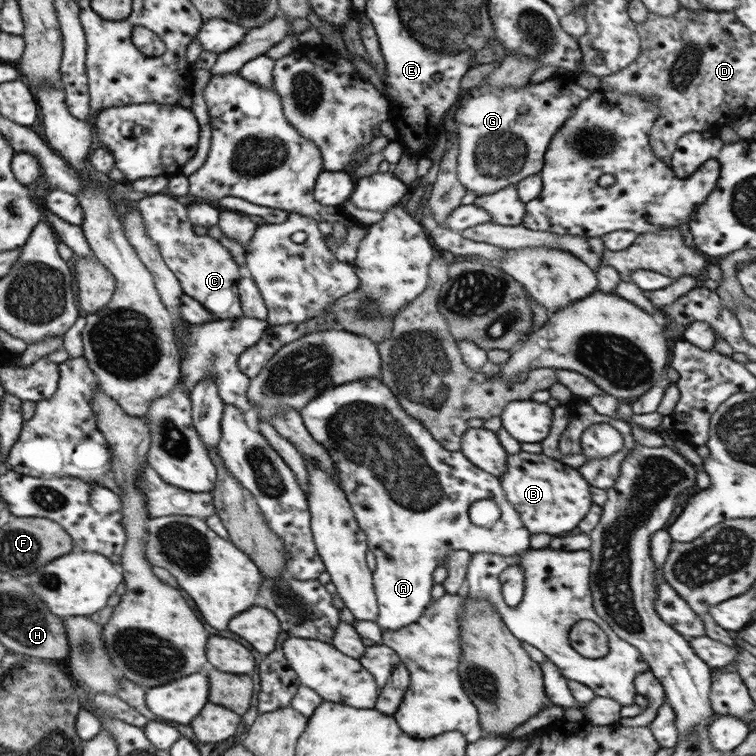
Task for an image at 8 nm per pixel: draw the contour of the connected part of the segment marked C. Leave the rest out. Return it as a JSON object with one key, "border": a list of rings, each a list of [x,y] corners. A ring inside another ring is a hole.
{"border":[[[161,193],[142,198],[139,210],[148,237],[154,241],[164,262],[176,275],[183,294],[198,300],[216,321],[244,318],[237,284],[246,272],[218,240],[194,233],[184,204],[180,199]]]}

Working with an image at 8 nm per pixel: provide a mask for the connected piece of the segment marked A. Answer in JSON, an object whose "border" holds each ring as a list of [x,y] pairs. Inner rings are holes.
{"border":[[[362,379],[339,384],[338,386],[322,391],[315,399],[312,399],[302,410],[299,411],[303,418],[304,426],[313,436],[313,439],[328,452],[328,457],[332,459],[334,468],[339,474],[341,489],[345,492],[348,502],[354,511],[358,526],[365,532],[367,538],[367,548],[375,557],[376,569],[373,571],[374,592],[377,596],[378,618],[377,623],[382,631],[397,631],[415,623],[423,615],[424,609],[431,602],[431,590],[433,587],[432,574],[434,570],[445,562],[447,554],[451,550],[465,550],[470,554],[487,552],[488,554],[499,554],[500,556],[514,556],[522,554],[530,547],[530,534],[524,528],[518,512],[514,510],[512,504],[505,497],[504,489],[501,487],[500,479],[475,464],[472,464],[462,452],[451,452],[445,450],[441,444],[428,432],[417,418],[410,416],[405,410],[400,408],[400,403],[394,393],[381,381],[381,379]],[[477,500],[491,500],[500,509],[500,518],[491,527],[483,527],[474,524],[469,517],[469,508]]]}

